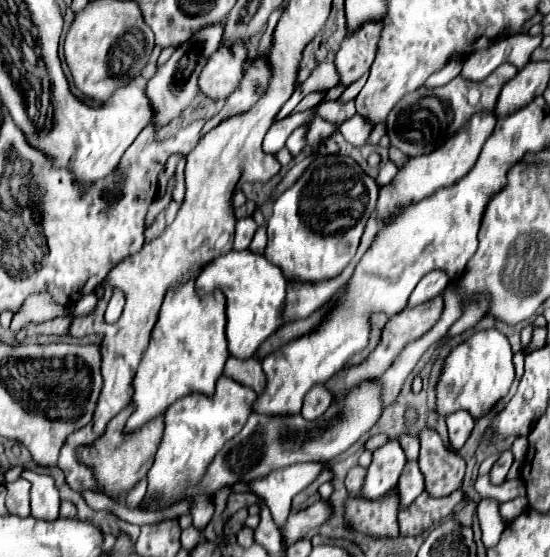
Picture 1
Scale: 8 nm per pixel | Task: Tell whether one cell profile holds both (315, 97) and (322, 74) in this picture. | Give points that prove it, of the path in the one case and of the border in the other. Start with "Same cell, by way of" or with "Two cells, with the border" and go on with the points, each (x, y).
Two cells, with the border (295, 111), (295, 107), (297, 107), (298, 102), (300, 102), (300, 100), (302, 100), (302, 98), (304, 98), (306, 94), (315, 91), (325, 91)

